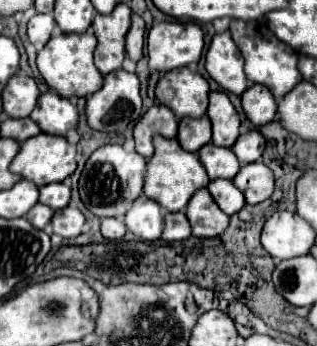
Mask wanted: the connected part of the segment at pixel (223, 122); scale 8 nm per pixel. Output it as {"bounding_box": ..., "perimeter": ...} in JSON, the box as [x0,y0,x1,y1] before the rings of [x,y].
{"bounding_box":[207,91,241,147],"perimeter":[[[213,91],[209,95],[207,115],[213,123],[213,143],[219,147],[233,147],[239,137],[241,119],[223,91]]]}

